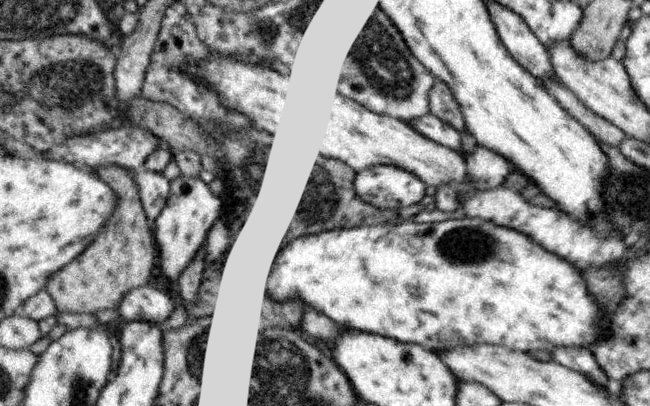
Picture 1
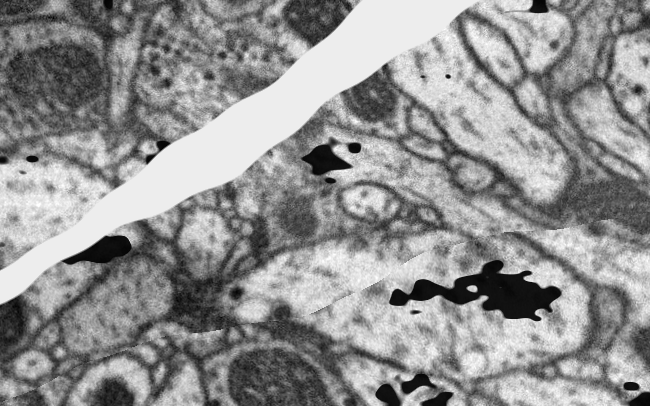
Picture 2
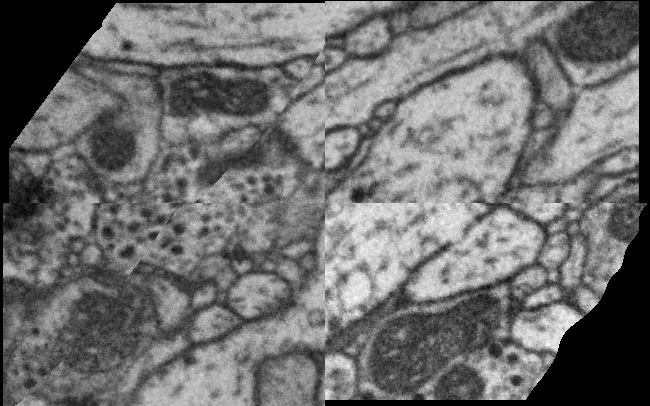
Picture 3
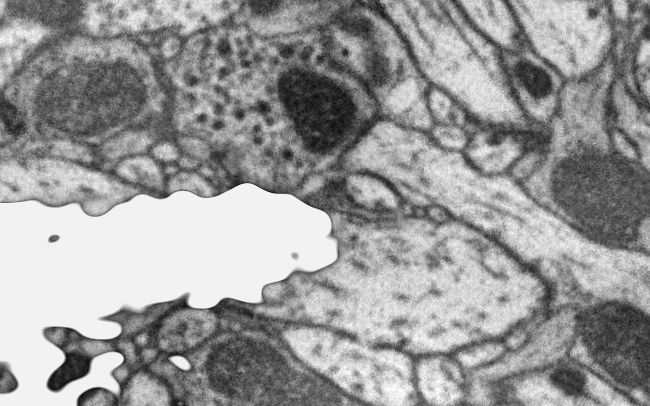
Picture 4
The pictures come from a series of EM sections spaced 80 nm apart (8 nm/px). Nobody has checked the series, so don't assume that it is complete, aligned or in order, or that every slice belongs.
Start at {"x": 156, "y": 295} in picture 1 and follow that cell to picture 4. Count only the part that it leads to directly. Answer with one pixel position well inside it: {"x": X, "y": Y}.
{"x": 193, "y": 325}

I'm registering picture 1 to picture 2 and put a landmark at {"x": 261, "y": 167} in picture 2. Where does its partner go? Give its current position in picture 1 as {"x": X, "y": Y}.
{"x": 240, "y": 127}

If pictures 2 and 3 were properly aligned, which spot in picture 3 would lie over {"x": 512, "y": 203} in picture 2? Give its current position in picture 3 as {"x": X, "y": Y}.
{"x": 419, "y": 29}

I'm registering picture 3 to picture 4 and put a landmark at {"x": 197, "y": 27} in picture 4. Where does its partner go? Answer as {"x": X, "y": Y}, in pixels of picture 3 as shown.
{"x": 94, "y": 222}

